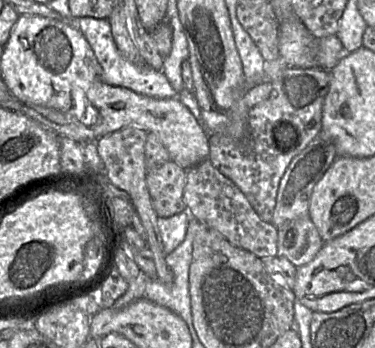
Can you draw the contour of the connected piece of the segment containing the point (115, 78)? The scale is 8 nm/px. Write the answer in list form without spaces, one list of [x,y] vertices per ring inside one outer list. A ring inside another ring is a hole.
[[[73,17],[72,20],[63,19],[63,21],[73,27],[77,27],[82,33],[101,66],[101,78],[106,84],[124,87],[137,94],[152,98],[169,99],[177,97],[178,93],[171,87],[162,71],[156,71],[145,64],[134,64],[120,54],[114,42],[107,19]]]

